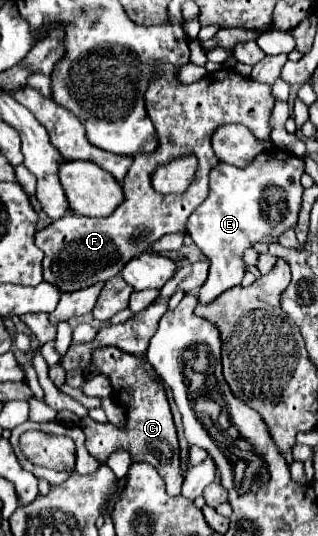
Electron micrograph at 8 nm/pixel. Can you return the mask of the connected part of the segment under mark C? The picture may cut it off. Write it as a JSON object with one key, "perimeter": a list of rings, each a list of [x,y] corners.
{"perimeter":[[[105,346],[97,352],[93,352],[93,364],[101,368],[101,372],[109,378],[113,388],[113,402],[117,402],[125,412],[125,426],[115,426],[111,422],[95,422],[91,418],[81,420],[81,428],[87,436],[87,450],[101,462],[107,462],[107,458],[117,450],[125,448],[131,454],[133,462],[147,462],[157,468],[157,472],[163,476],[167,484],[167,492],[171,496],[177,496],[181,492],[183,482],[183,470],[179,460],[179,442],[177,432],[173,424],[173,416],[169,410],[169,402],[165,396],[165,388],[161,382],[157,382],[155,370],[145,362],[143,356],[133,356],[123,350],[117,350],[113,346]]]}

